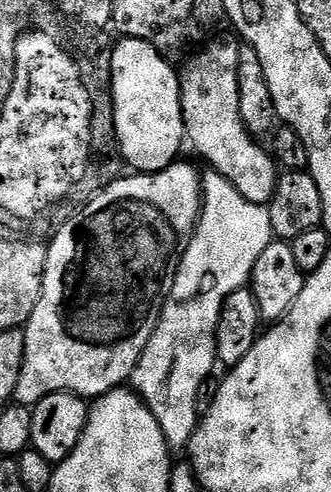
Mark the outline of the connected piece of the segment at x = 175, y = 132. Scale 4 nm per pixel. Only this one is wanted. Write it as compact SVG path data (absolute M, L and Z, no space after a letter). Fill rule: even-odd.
M121 37L112 47L112 115L114 116L114 124L116 125L116 140L120 147L121 159L123 159L127 165L129 162L129 164L133 166L131 168L133 171L141 174L156 174L159 170L165 170L167 166L172 165L173 162L181 157L180 145L183 147L186 142L184 113L182 112L182 104L180 103L180 74L178 70L175 70L172 66L175 65L173 65L169 59L161 56L146 40Z

